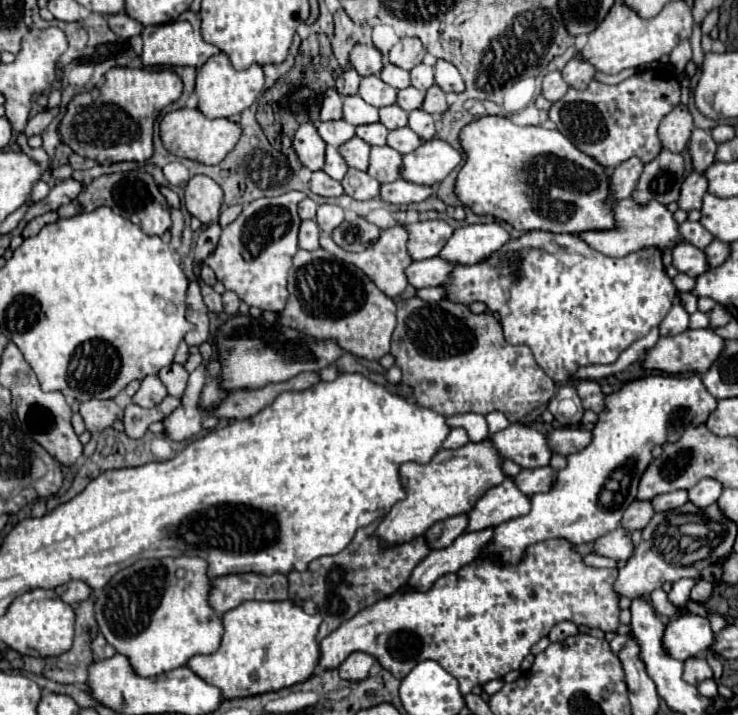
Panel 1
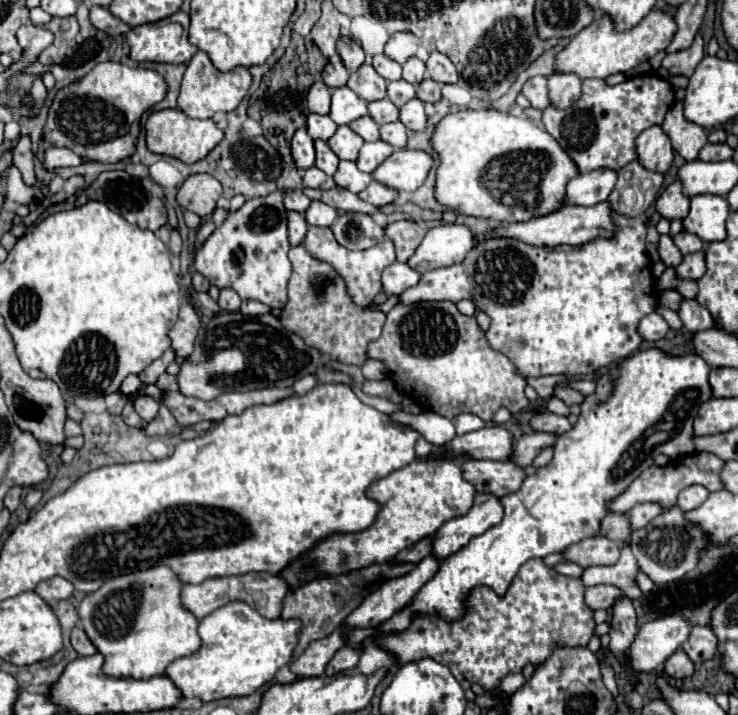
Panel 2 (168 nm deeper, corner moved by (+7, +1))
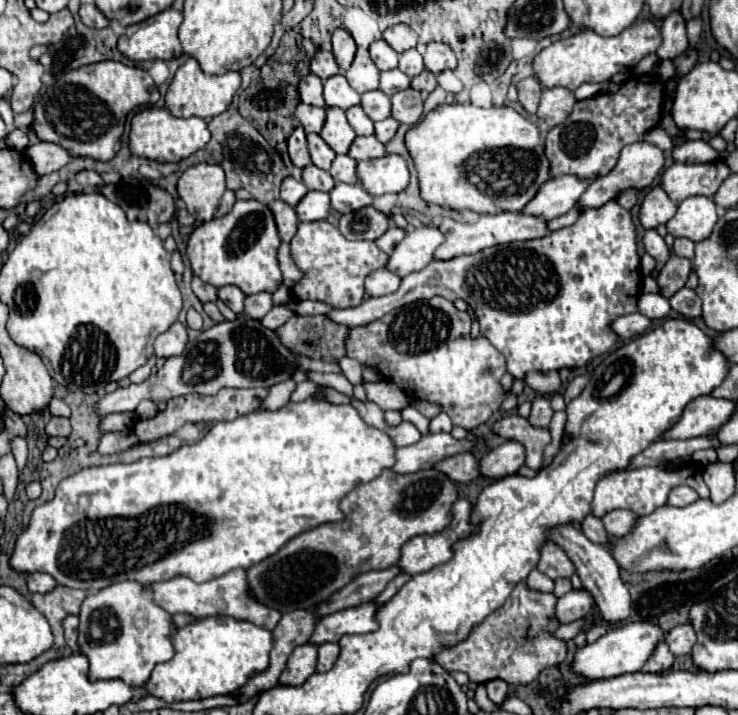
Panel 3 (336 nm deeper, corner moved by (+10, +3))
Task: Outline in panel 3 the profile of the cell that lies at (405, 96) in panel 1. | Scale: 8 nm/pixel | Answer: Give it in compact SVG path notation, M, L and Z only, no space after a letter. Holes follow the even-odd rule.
M391 69L391 71L383 71L381 73L381 91L389 97L393 97L397 91L403 91L403 89L409 89L411 85L411 79L401 73L399 69Z

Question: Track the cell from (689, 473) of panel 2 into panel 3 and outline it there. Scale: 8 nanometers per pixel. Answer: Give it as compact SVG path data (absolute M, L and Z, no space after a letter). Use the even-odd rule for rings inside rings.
M687 463L679 465L679 467L671 467L671 469L639 467L639 469L633 469L633 471L611 473L597 483L595 497L593 497L593 515L603 517L603 515L607 515L609 511L615 511L615 509L631 509L637 515L649 515L657 507L667 505L667 495L677 485L693 487L699 493L701 499L709 497L709 487L705 487L705 481L703 481L703 475L701 475L701 465L693 467L689 473L687 473Z

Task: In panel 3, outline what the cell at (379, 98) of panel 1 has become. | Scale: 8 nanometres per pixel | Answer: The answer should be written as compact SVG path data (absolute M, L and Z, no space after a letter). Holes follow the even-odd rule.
M357 49L355 61L351 63L349 71L345 71L345 79L359 95L379 89L379 69L371 61L367 49Z

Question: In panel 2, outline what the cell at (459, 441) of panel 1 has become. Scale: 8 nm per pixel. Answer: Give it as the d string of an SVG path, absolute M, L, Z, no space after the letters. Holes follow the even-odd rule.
M396 411L390 417L392 417L392 421L400 423L400 425L408 425L408 427L416 429L432 445L448 443L456 435L454 423L434 411L424 411L422 415L408 415L404 411Z

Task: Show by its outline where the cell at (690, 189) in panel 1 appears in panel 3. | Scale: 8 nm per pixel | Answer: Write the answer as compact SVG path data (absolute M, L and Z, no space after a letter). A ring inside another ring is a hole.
M655 187L643 199L639 219L645 229L655 229L657 225L667 223L675 213L677 213L677 203L669 199L663 187Z

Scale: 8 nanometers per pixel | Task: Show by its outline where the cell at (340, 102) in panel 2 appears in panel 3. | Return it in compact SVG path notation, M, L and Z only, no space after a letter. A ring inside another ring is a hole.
M339 73L325 81L325 107L341 107L347 111L349 107L355 107L361 103L361 95L351 89L347 79Z

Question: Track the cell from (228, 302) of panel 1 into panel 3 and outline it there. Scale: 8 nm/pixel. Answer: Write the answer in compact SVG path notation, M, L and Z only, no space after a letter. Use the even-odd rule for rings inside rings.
M225 285L217 291L219 299L233 311L233 313L241 313L243 311L243 301L245 301L245 295L239 287L233 287L233 285Z

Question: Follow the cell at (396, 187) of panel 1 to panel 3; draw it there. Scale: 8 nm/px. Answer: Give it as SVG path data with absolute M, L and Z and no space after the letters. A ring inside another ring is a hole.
M337 183L333 187L331 195L331 207L339 213L351 213L357 211L361 207L373 205L373 195L369 191L365 191L363 185L345 185L345 183Z

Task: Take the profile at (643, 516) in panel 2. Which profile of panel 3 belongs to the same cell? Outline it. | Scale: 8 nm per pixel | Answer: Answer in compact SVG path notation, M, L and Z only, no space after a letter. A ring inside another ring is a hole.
M617 509L617 511L607 513L603 517L603 523L605 523L605 529L609 535L621 537L621 535L629 535L633 531L633 527L637 525L637 519L639 519L637 513L627 511L627 509Z

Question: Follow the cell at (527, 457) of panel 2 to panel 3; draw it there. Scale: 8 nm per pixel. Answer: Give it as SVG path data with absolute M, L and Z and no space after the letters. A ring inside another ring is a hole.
M505 441L481 459L481 473L485 477L507 477L515 475L525 463L525 447L519 441Z

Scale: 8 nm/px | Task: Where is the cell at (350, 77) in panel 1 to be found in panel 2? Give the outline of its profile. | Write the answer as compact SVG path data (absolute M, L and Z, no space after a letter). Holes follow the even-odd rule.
M336 61L336 63L330 63L322 69L322 81L330 87L330 89L336 89L336 87L344 87L346 81L348 81L348 71L344 67L342 61Z

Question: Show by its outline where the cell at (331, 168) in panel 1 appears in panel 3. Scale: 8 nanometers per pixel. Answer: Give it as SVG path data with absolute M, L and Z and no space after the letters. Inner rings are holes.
M309 133L307 141L309 141L309 153L311 153L313 163L327 171L335 159L335 151L317 133Z

